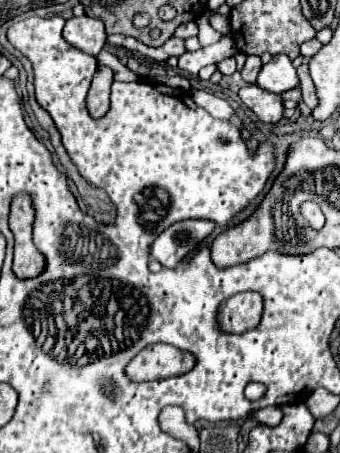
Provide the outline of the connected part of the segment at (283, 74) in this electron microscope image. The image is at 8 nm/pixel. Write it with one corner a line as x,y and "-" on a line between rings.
276,54
268,64
262,66
258,76
258,86
276,94
298,88
300,80
292,60
286,54

